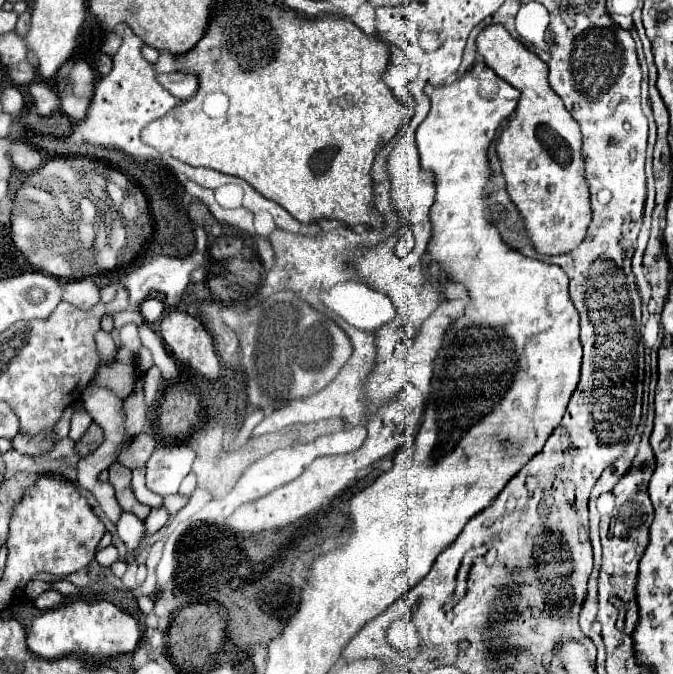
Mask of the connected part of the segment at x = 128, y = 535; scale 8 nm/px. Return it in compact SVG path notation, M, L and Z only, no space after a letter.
M122 512L116 522L116 532L118 532L120 540L128 546L126 562L134 562L134 552L140 548L140 540L144 536L144 522L134 518L130 512Z

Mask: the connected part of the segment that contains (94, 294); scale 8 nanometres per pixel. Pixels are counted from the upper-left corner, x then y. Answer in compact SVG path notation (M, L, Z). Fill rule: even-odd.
M86 277L80 280L74 280L74 282L68 282L64 286L64 292L62 292L62 300L64 302L70 302L78 308L90 308L98 302L98 294L100 294L100 288L96 286L96 283L92 277Z

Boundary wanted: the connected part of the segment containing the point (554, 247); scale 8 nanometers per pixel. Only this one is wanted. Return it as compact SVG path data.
M486 26L476 38L476 54L496 76L521 92L518 106L500 134L496 152L510 200L518 206L526 222L526 234L542 254L572 252L582 244L592 222L580 126L550 88L546 64L522 42L514 40L506 28Z

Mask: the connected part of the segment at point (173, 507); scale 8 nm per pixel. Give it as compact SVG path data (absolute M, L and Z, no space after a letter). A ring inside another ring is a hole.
M168 496L168 498L164 498L164 508L170 512L170 514L176 514L184 504L188 502L188 498L184 498L184 496Z

